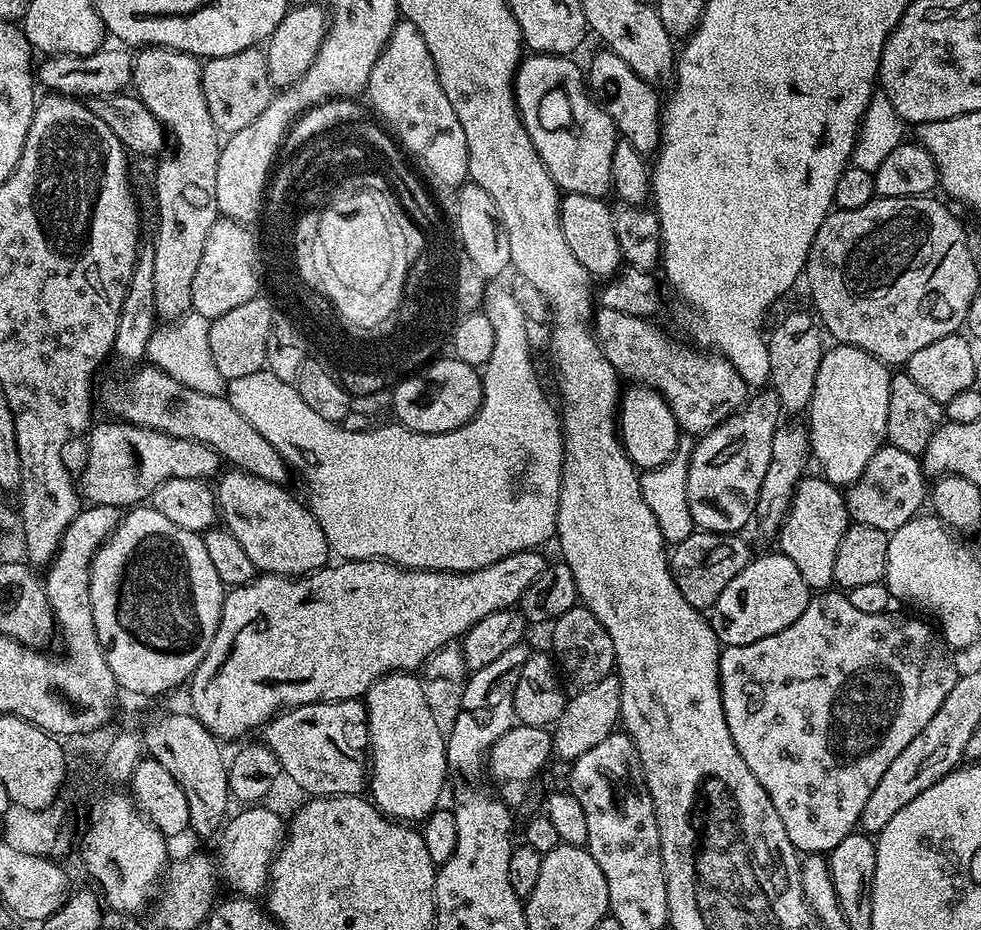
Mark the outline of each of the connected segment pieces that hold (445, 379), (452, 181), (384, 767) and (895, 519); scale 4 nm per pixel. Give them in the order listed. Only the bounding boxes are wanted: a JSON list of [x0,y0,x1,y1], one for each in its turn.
[[392,358,481,434],[367,19,469,190],[366,672,450,822],[847,443,926,534]]

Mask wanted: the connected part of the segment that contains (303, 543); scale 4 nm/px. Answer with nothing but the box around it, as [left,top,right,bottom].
[214,472,329,578]

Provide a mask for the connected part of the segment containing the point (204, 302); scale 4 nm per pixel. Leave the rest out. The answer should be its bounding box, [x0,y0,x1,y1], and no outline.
[192,218,261,321]

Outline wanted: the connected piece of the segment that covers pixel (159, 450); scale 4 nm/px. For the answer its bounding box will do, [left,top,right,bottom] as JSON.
[78,423,221,510]

